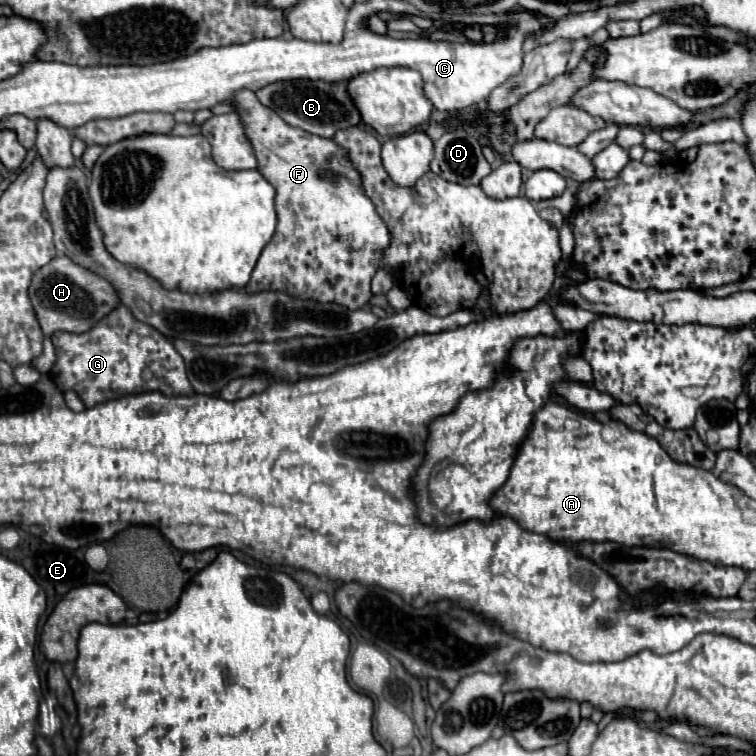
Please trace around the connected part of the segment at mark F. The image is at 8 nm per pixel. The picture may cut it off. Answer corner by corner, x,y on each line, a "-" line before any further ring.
248,90
236,92
234,106
244,124
244,134
254,146
258,172
276,188
274,202
278,214
276,232
262,250
246,290
252,288
252,292
258,292
260,288
280,288
284,292
292,292
292,296
304,296
306,300
316,300
322,304
336,302
348,310
362,308
372,296
370,282
380,268
380,252
388,246
390,236
386,224
376,214
374,204
364,194
360,176
356,176
356,170
352,164
348,164
344,150
330,138
312,136
310,132
284,124
276,112
264,108

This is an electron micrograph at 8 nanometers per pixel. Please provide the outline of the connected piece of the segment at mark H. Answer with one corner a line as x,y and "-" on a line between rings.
56,256
44,268
36,272
30,284
30,296
36,308
42,332
46,336
52,336
58,330
84,334
96,322
100,322
102,318
106,318
112,310
120,306
118,290
106,278
76,264
68,256

